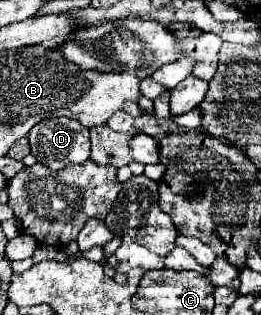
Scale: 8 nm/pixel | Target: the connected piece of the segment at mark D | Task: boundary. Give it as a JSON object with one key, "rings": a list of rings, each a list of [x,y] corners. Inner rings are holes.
{"rings":[[[51,118],[33,126],[29,132],[31,154],[51,168],[59,170],[73,162],[89,160],[89,130],[73,118]]]}

